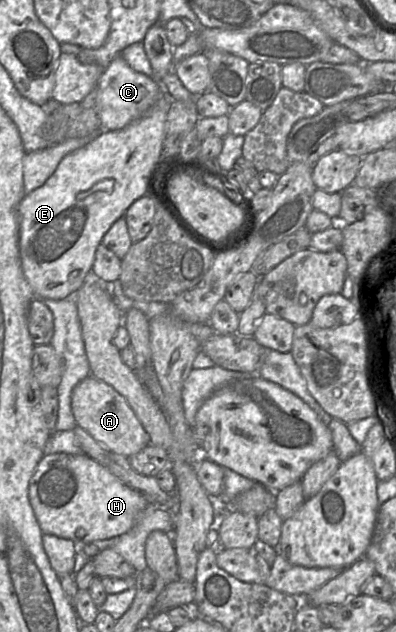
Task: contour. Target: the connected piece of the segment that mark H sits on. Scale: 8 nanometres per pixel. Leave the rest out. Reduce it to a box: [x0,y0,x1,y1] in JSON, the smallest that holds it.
[29,453,149,552]

